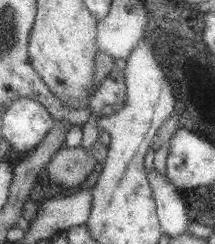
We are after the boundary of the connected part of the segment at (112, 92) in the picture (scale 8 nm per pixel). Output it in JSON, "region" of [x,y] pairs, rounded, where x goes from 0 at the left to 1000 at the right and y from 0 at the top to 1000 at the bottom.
{"region":[[[535,275],[419,398],[423,471],[512,480],[558,455],[586,422],[586,377],[581,295]]]}

